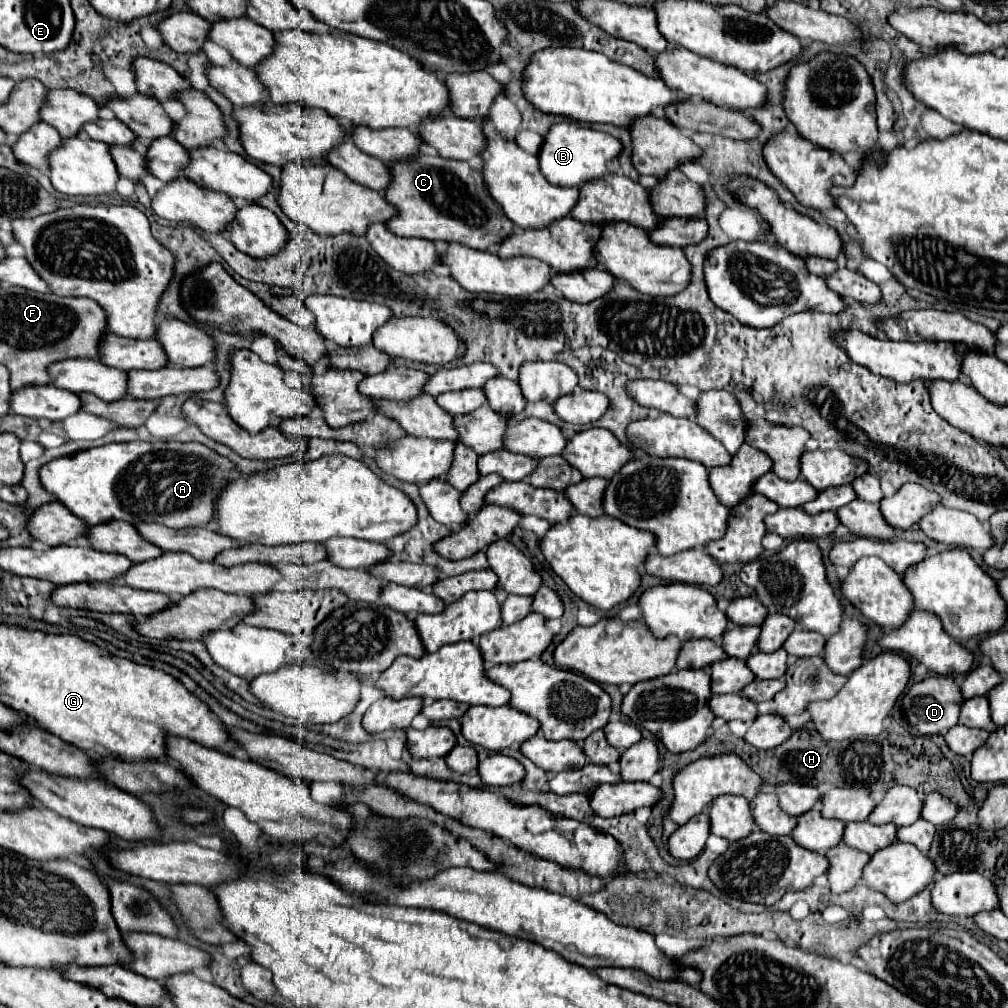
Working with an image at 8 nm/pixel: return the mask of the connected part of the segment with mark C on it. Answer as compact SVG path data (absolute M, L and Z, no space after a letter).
M418 155L408 163L394 163L392 175L394 179L384 197L398 209L398 215L390 219L388 225L390 231L400 237L456 241L472 249L488 251L514 233L512 221L508 221L500 205L492 201L482 173L472 171L466 161Z

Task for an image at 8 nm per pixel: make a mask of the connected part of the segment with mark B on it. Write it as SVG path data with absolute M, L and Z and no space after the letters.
M556 123L550 127L548 135L544 137L544 145L540 147L538 161L542 175L552 185L564 185L564 187L582 187L588 181L596 181L606 175L606 163L612 159L618 159L624 151L622 143L606 133L594 131L590 127L582 127L578 123Z

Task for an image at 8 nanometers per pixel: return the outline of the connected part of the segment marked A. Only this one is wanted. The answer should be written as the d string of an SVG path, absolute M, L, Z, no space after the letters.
M136 441L140 445L134 443L110 443L104 447L94 447L94 449L86 449L80 453L74 453L72 457L58 457L56 461L50 461L48 465L40 467L40 483L44 485L44 489L48 493L52 493L56 497L56 501L60 501L62 505L66 505L76 517L80 517L84 523L88 525L98 525L98 523L106 523L106 521L128 521L128 523L140 523L140 521L154 521L154 523L162 523L166 527L174 527L174 529L182 529L182 527L192 527L192 525L206 525L208 521L212 521L212 505L214 505L214 497L216 493L222 489L222 485L230 479L230 469L234 469L234 465L226 459L220 457L218 453L214 453L212 449L208 449L206 445L200 443L176 443L176 441L156 441L156 443L142 443Z

